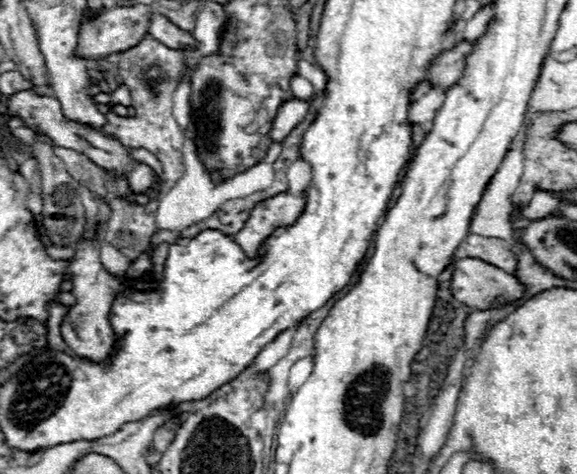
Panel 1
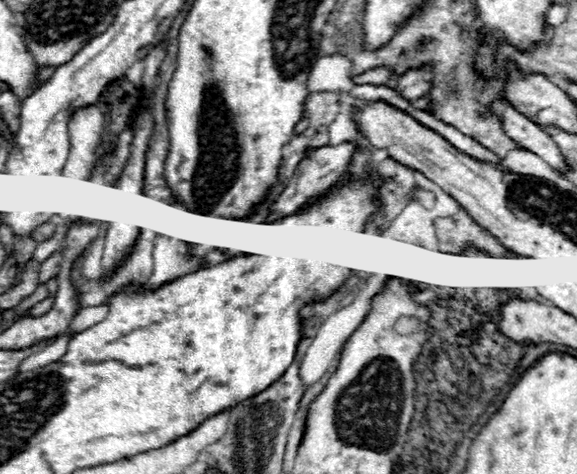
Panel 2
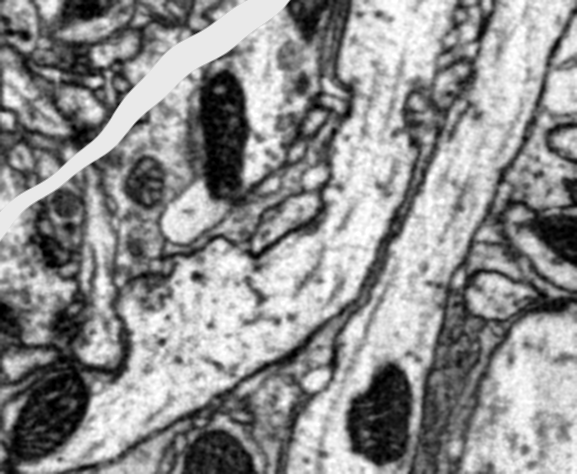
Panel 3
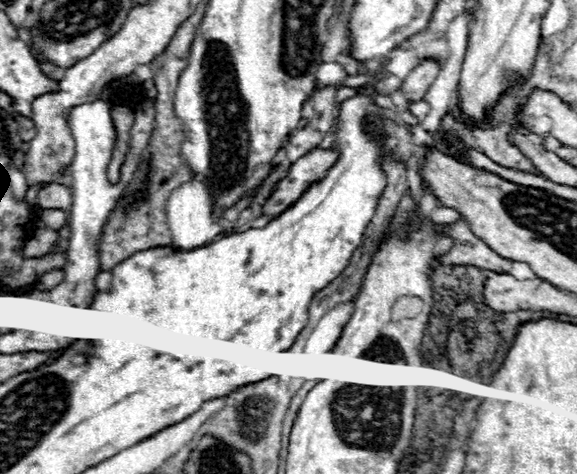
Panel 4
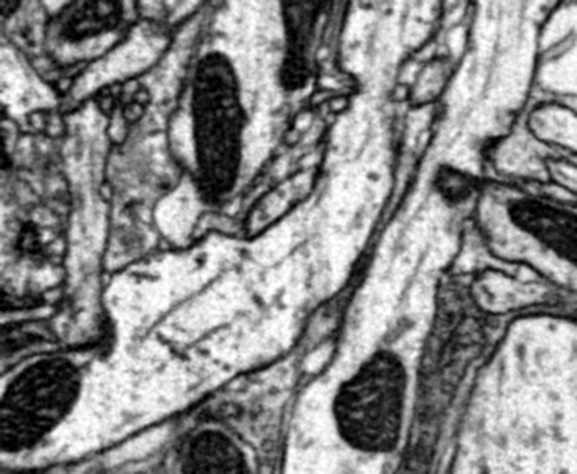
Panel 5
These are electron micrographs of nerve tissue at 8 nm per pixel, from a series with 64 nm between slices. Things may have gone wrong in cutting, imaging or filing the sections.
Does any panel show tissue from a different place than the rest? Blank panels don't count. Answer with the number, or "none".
none

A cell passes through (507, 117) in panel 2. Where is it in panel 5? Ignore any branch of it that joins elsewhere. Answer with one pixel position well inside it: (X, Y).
(576, 180)

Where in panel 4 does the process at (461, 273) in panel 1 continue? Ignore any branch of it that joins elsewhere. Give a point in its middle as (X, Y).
(502, 292)

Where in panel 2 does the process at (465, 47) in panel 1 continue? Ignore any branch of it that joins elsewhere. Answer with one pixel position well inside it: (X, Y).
(412, 86)

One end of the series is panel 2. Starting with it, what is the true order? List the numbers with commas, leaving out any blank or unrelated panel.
2, 4, 5, 3, 1

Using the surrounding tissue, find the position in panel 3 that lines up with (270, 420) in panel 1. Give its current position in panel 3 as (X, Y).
(274, 434)

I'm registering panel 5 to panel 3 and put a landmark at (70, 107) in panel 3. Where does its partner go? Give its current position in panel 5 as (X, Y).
(76, 114)

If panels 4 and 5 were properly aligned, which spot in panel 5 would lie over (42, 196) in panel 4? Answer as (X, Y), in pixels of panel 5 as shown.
(34, 212)

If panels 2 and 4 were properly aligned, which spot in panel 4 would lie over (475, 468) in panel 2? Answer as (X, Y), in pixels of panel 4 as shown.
(484, 443)

